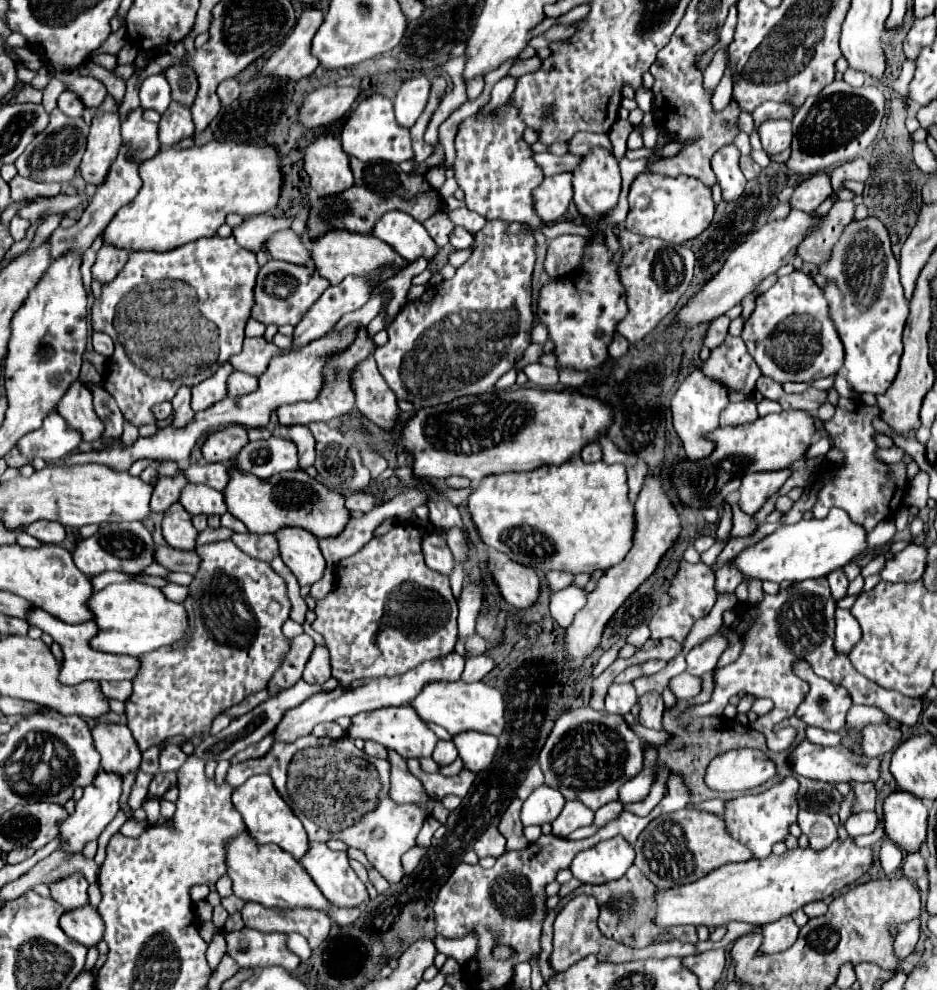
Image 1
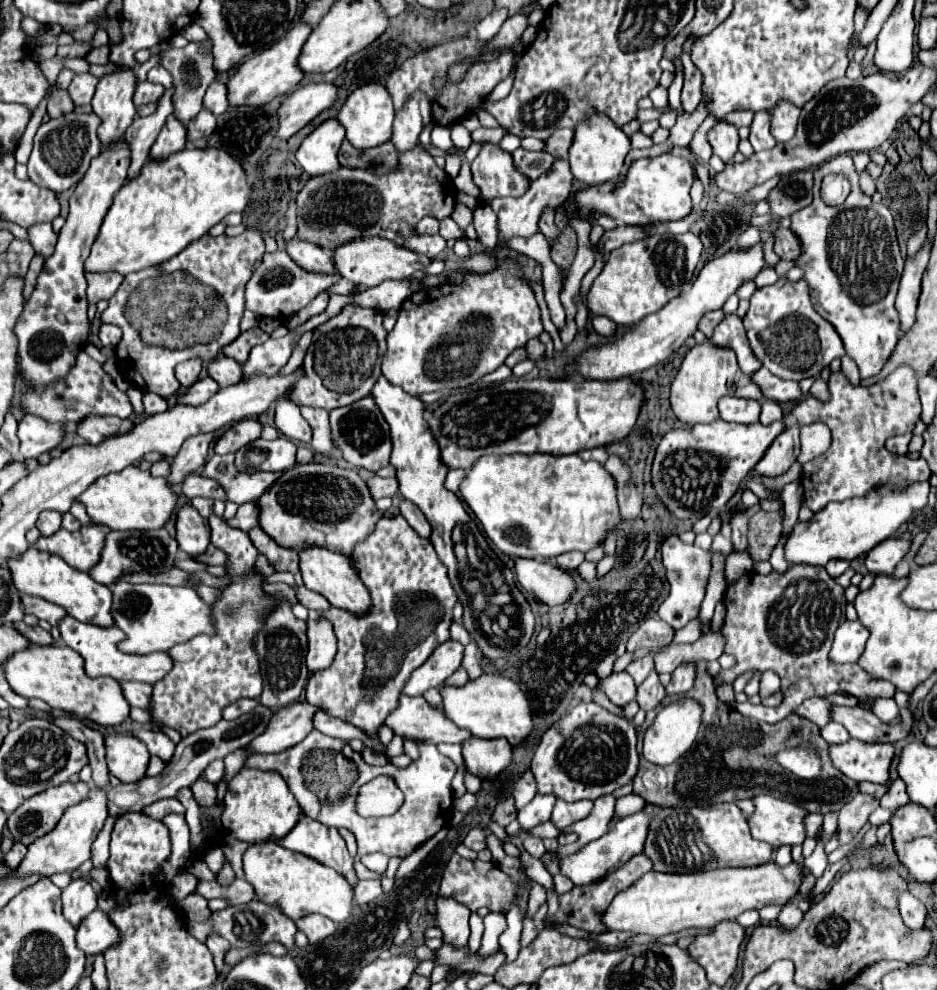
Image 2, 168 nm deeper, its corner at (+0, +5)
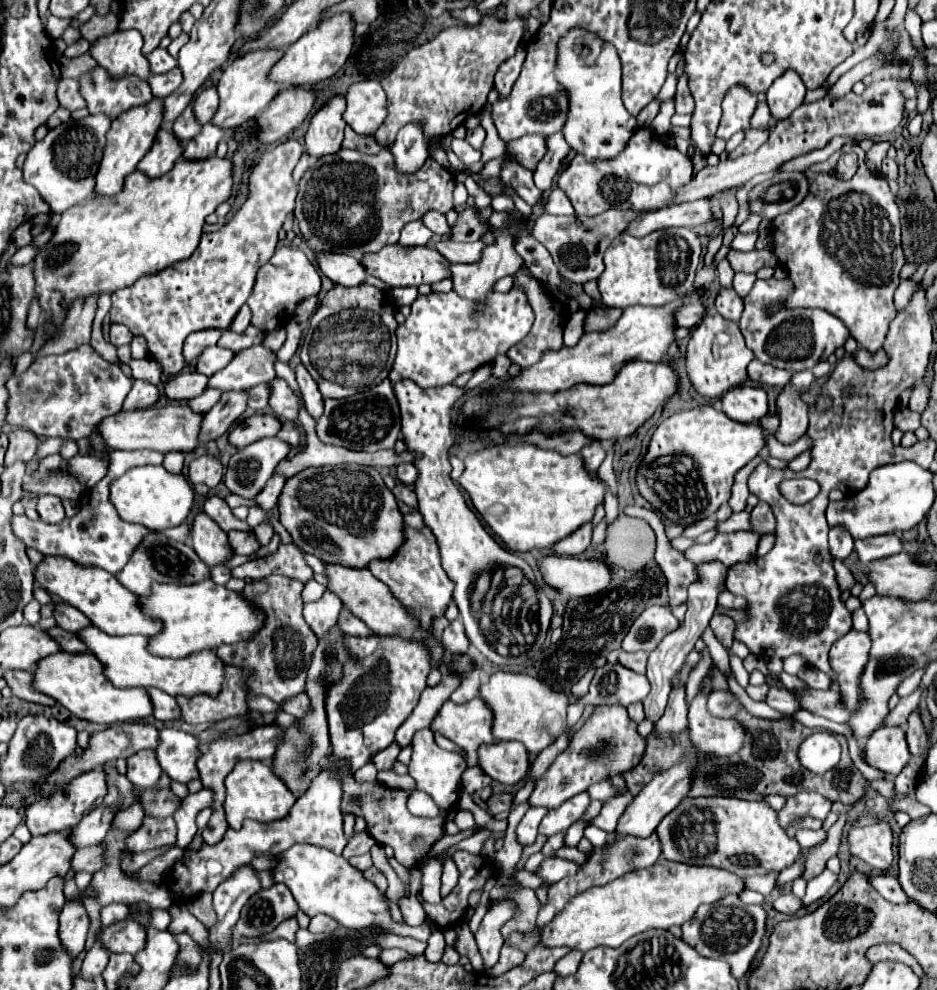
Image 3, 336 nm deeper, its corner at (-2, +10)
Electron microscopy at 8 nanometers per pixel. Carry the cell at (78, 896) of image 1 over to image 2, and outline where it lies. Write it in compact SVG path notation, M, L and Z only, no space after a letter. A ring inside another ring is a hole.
M73 879L61 895L63 901L63 915L71 925L79 925L79 921L97 909L97 893L85 879Z

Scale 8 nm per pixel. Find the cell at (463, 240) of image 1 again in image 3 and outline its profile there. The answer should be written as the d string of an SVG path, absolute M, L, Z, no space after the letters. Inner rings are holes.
M435 210L425 212L423 218L421 218L421 222L423 222L437 238L441 238L441 236L447 234L449 224L447 224L447 220L445 220L445 214L441 214L441 212L435 212Z

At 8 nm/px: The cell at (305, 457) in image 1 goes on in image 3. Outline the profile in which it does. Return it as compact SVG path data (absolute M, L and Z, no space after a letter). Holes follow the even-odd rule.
M273 378L267 382L269 386L269 406L275 416L285 418L289 422L297 422L297 396L287 386L283 378Z

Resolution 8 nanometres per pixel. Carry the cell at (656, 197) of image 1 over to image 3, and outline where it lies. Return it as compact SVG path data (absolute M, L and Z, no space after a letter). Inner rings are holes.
M639 128L627 142L627 148L611 160L595 160L577 154L557 176L557 186L569 196L575 214L597 216L607 208L657 210L667 206L671 190L693 176L691 162L673 146L657 140L651 128Z

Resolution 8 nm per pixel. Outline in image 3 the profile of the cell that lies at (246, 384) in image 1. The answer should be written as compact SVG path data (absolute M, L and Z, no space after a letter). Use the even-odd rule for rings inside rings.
M207 346L203 350L203 354L197 358L197 372L211 376L215 374L219 368L225 368L231 362L233 352L227 348L219 348L219 346Z

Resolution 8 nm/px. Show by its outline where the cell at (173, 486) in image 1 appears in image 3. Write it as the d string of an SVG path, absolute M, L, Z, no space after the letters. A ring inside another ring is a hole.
M229 390L223 392L219 402L205 414L203 418L203 444L217 440L221 434L225 434L233 422L241 418L241 414L247 408L249 390Z

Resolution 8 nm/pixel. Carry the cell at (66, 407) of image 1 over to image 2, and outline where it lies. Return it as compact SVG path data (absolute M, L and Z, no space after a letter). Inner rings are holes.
M89 415L77 425L79 437L83 437L87 443L101 443L105 437L127 433L133 427L129 419L107 419L101 415Z

